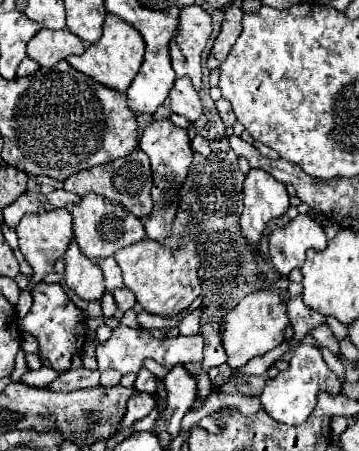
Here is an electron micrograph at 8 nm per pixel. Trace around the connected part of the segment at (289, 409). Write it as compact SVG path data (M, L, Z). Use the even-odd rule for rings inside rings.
M299 344L289 360L289 368L279 372L279 376L269 380L267 386L263 388L261 406L267 414L271 414L273 420L287 426L297 426L309 418L309 414L317 404L315 400L317 392L323 388L327 388L331 394L339 394L339 382L335 374L327 368L327 364L323 362L321 350L315 344Z

